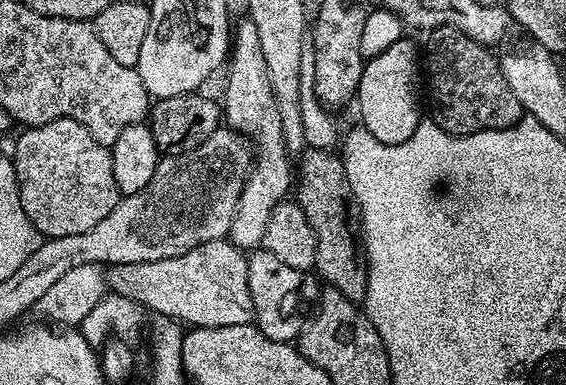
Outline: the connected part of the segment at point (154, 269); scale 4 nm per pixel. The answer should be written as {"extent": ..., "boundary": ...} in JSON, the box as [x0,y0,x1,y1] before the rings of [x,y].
{"extent":[106,239,256,329],"boundary":[[[225,239],[202,243],[170,259],[113,265],[107,270],[106,278],[111,292],[135,301],[145,310],[161,313],[164,316],[161,318],[193,329],[238,327],[251,325],[256,320],[250,283],[246,283],[247,266],[245,250]]]}

